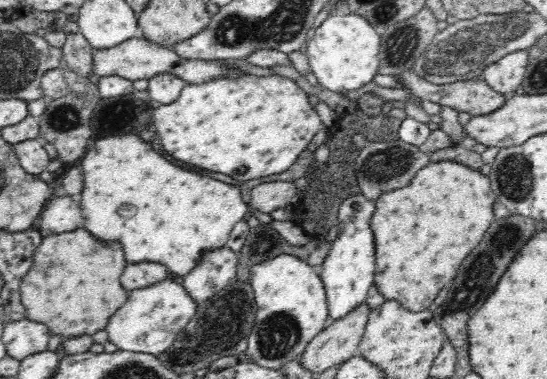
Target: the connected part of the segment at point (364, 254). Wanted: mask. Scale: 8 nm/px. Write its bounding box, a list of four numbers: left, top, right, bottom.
[320,195,375,321]

